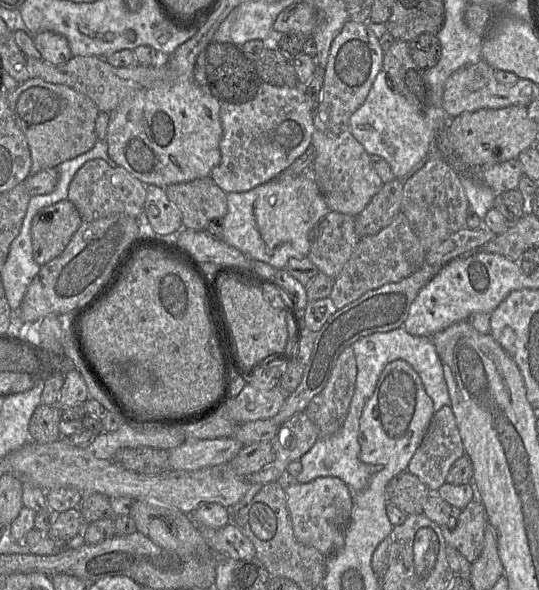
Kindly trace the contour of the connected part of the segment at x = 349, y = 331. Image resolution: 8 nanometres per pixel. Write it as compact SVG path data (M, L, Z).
M423 264L417 272L401 281L388 283L380 288L370 290L357 300L336 310L321 329L315 333L311 355L304 367L299 385L287 396L279 412L269 419L272 419L276 425L280 426L293 415L304 411L310 400L325 387L339 355L346 347L371 334L402 328L408 317L410 306L418 293L434 278L442 267Z

